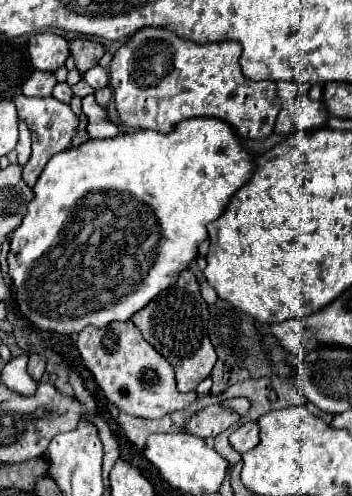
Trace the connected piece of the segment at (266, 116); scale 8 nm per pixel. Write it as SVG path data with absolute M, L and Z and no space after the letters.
M140 28L116 50L110 62L110 86L116 102L118 124L170 132L180 120L210 116L228 122L238 136L270 136L282 108L276 94L276 82L254 82L246 78L240 70L238 58L240 44L236 40L196 44L168 28Z

